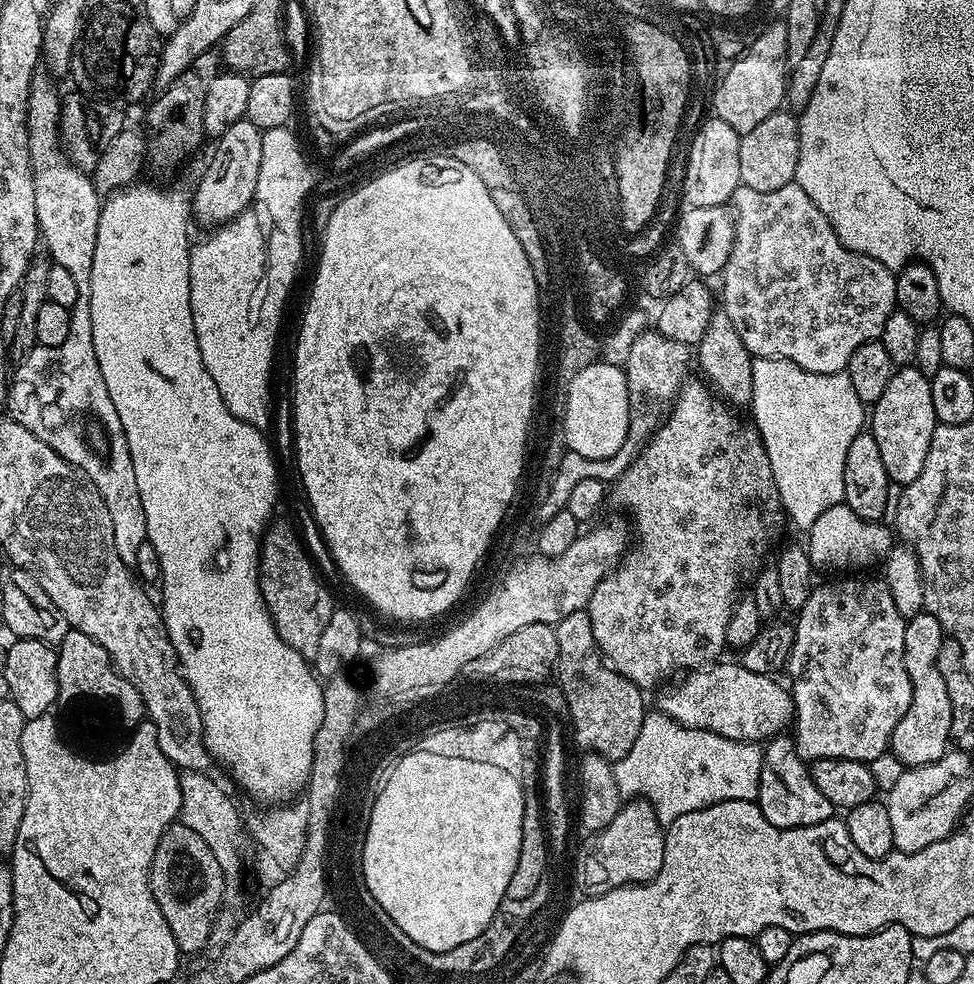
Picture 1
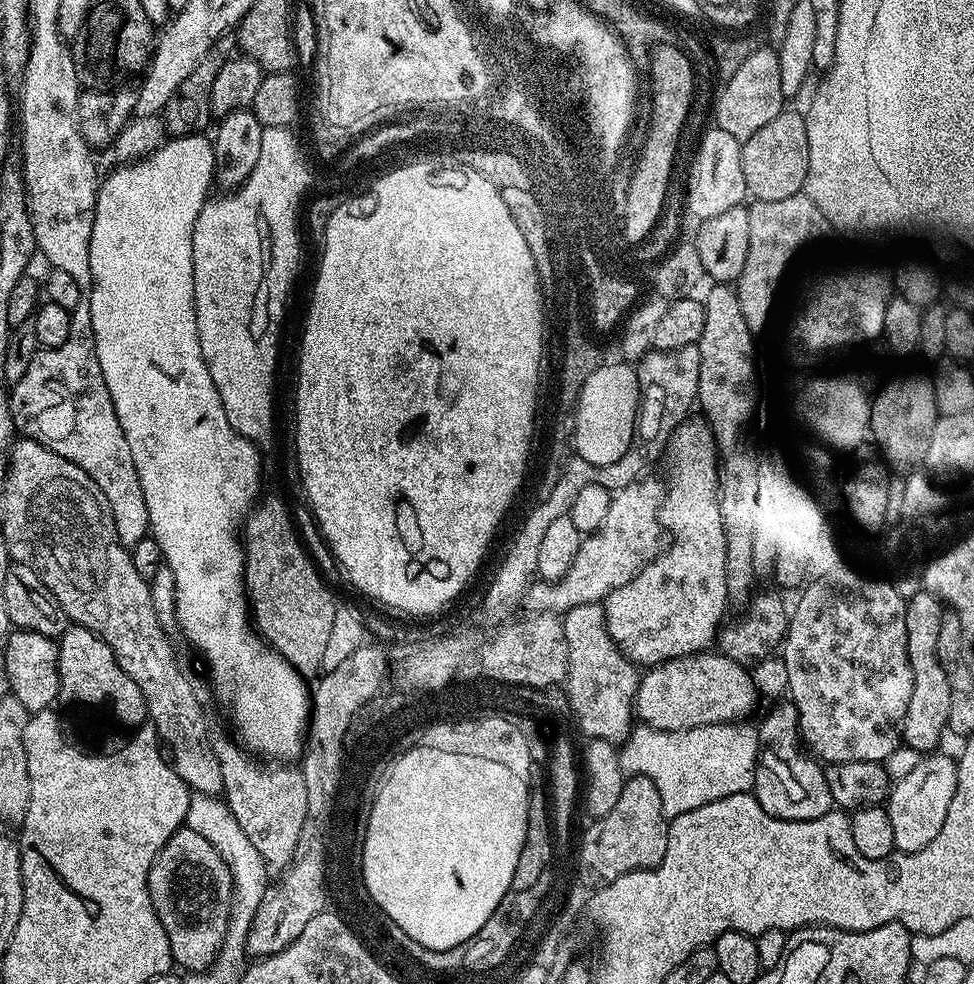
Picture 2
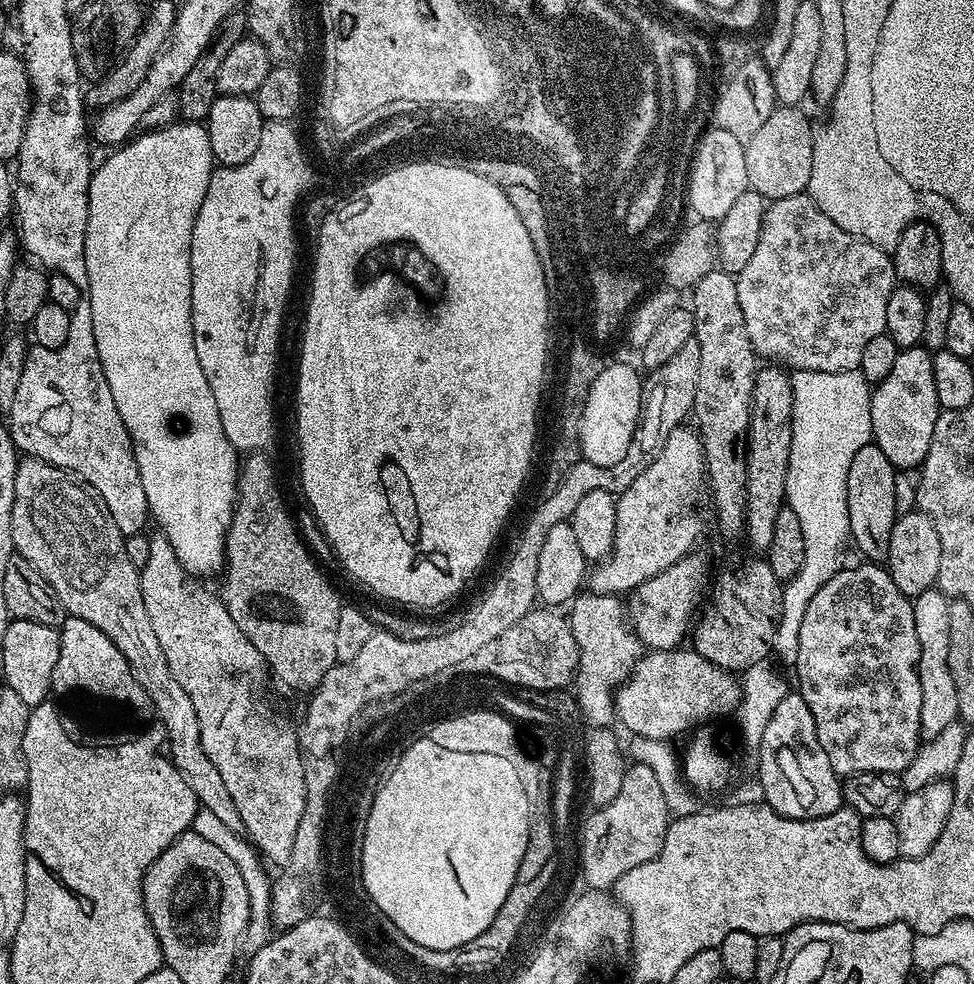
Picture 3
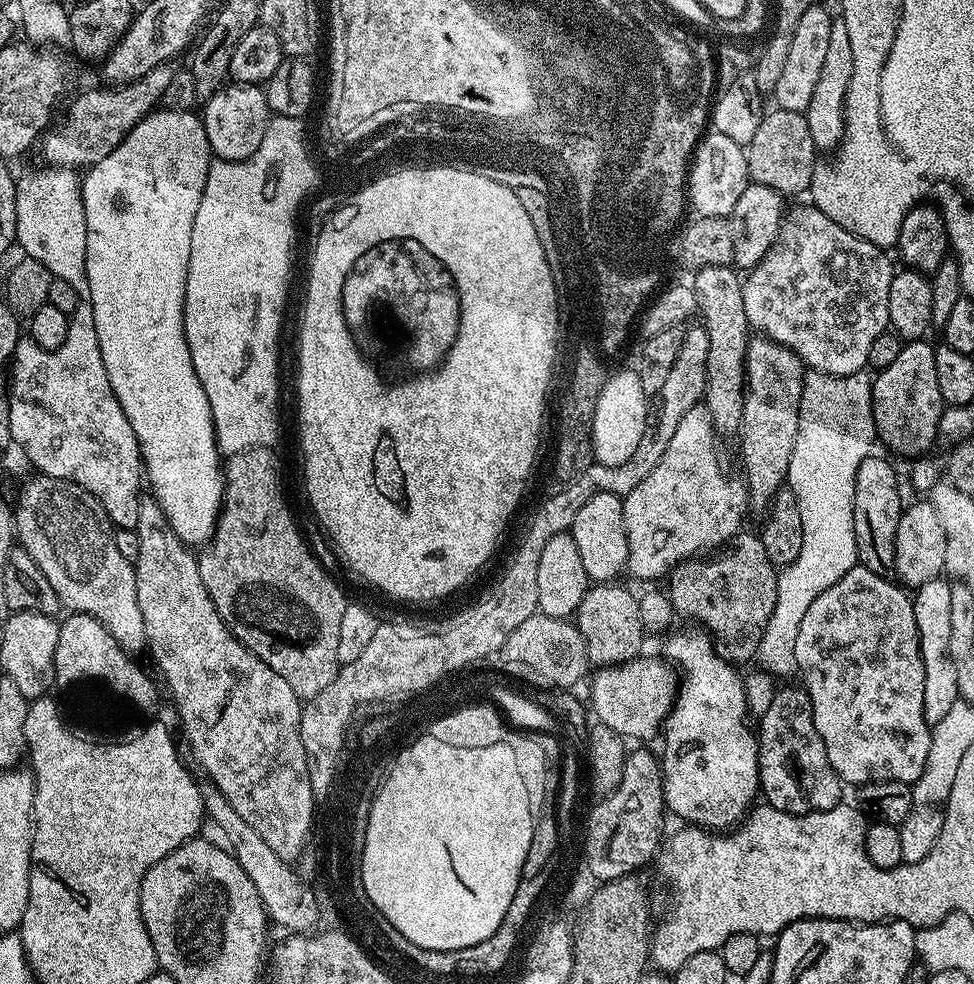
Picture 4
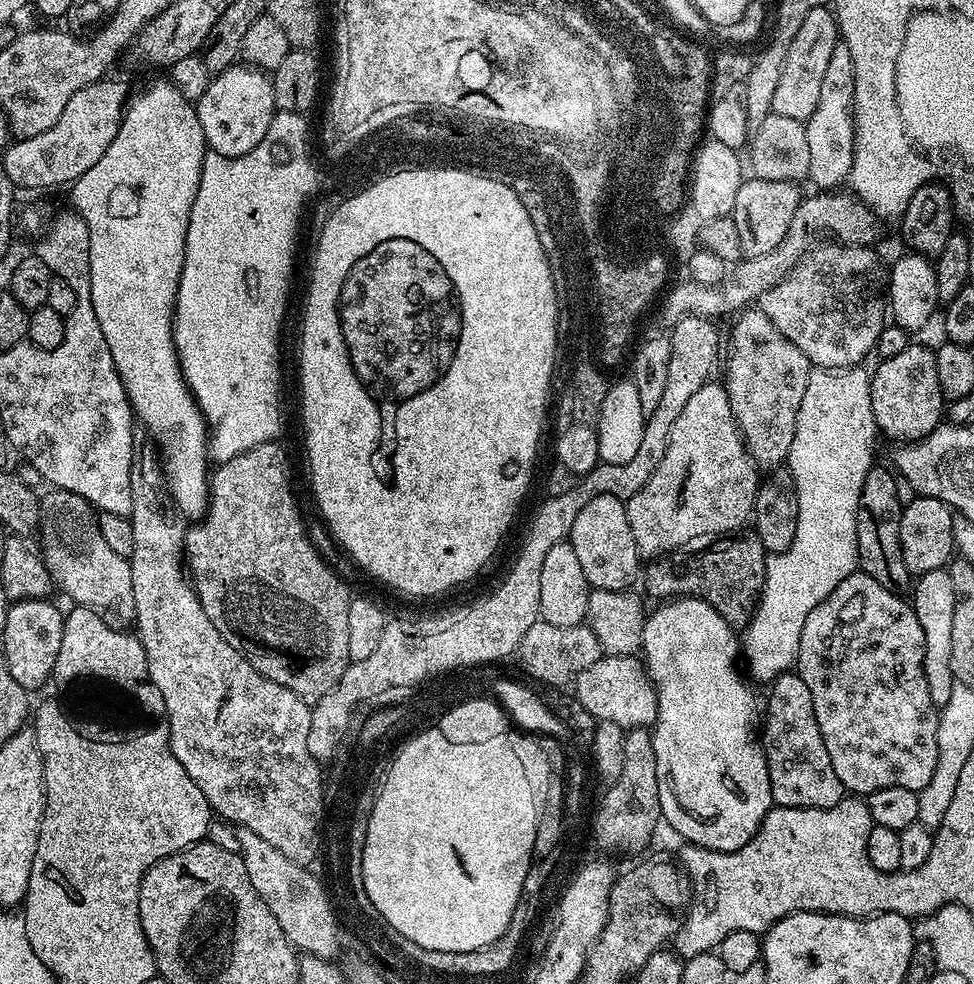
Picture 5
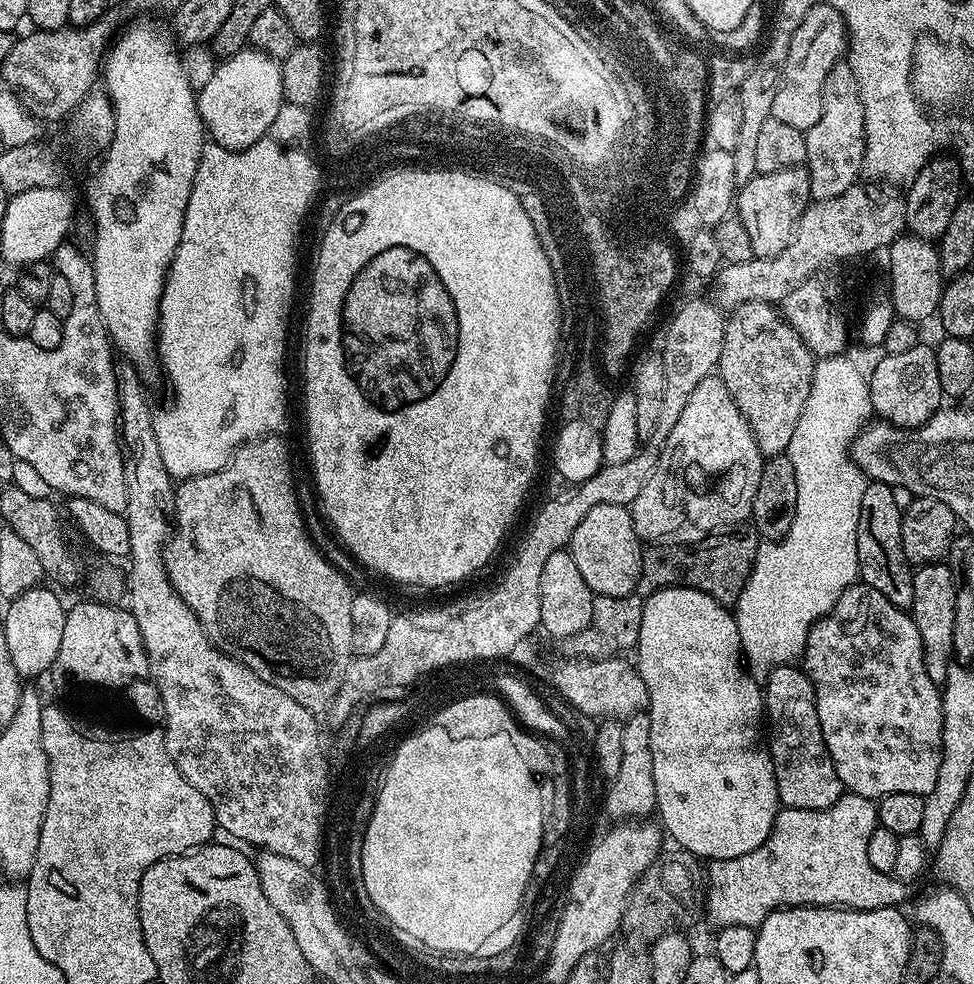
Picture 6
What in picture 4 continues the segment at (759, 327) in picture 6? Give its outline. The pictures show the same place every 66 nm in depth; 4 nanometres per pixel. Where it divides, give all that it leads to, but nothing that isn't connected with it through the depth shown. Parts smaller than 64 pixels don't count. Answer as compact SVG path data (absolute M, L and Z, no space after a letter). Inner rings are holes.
M759 334L749 339L744 363L744 401L738 439L740 456L744 459L742 476L748 485L748 507L753 513L767 513L776 491L785 487L790 458L794 454L794 442L798 438L805 375L804 363L786 346Z

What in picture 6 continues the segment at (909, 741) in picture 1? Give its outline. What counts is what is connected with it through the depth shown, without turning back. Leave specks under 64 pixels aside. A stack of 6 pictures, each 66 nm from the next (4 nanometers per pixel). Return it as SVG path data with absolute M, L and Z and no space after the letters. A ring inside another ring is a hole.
M947 563L921 564L913 571L914 598L910 615L922 634L926 674L938 686L943 686L948 677L948 670L954 660L954 598L958 587L958 577Z

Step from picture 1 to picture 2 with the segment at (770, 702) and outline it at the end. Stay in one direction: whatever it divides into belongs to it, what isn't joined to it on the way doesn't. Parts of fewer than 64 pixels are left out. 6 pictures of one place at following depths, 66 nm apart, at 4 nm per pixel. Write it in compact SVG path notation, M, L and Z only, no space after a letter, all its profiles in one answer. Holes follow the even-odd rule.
M716 650L679 656L653 664L641 675L634 712L645 725L658 730L686 730L707 724L747 721L756 708L758 693L751 671Z

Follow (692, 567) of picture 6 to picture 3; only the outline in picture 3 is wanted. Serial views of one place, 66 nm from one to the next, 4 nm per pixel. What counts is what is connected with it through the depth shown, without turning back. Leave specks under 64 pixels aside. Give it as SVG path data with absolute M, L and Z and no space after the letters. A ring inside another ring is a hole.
M764 558L744 560L737 568L724 568L717 576L715 573L706 600L708 613L690 636L696 643L693 644L695 652L733 674L744 673L756 662L769 659L774 652L772 643L780 621L783 593L784 584Z

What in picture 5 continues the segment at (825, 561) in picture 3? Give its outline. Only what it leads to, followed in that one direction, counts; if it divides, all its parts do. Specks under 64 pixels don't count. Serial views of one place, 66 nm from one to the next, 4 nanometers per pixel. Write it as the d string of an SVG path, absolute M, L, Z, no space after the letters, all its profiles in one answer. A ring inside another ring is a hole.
M857 366L813 370L810 382L806 382L806 395L798 410L798 426L794 430L794 442L786 461L786 467L792 473L798 490L798 530L794 534L794 542L790 542L785 552L768 556L764 588L742 632L742 656L748 659L747 671L752 671L764 686L771 685L784 672L795 669L802 626L806 626L810 610L823 602L836 589L838 582L842 582L842 578L857 571L858 498L862 494L862 482L866 482L866 474L874 466L872 447L876 444L876 436L878 429L874 422L874 410L870 406L869 369Z

